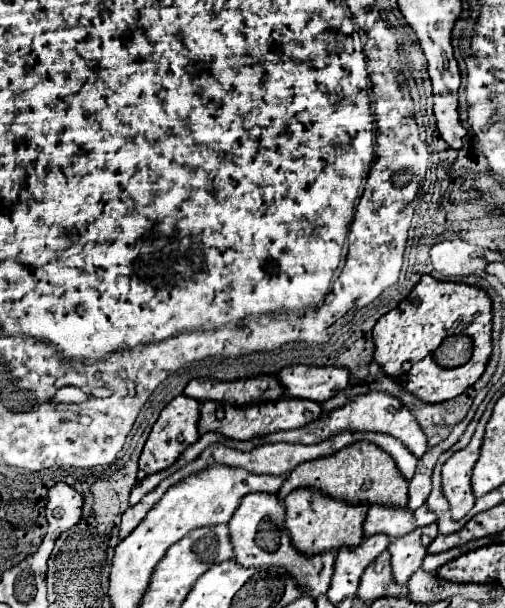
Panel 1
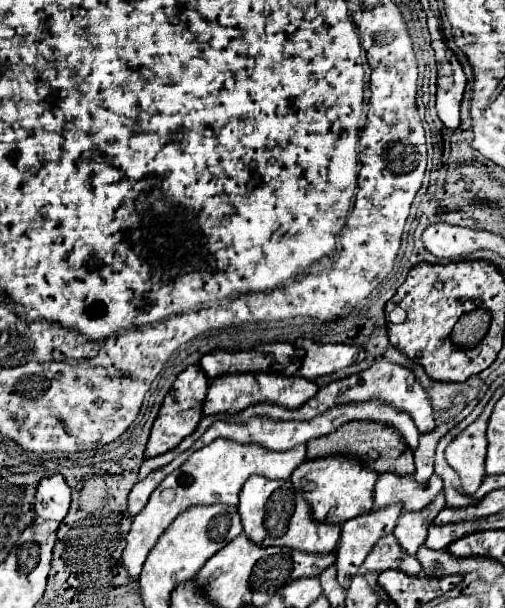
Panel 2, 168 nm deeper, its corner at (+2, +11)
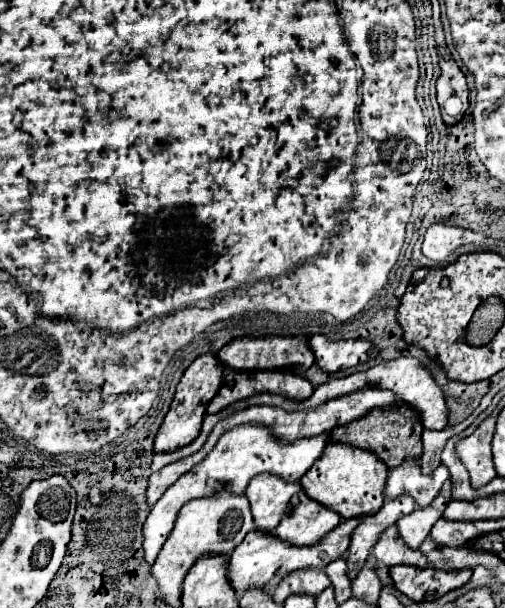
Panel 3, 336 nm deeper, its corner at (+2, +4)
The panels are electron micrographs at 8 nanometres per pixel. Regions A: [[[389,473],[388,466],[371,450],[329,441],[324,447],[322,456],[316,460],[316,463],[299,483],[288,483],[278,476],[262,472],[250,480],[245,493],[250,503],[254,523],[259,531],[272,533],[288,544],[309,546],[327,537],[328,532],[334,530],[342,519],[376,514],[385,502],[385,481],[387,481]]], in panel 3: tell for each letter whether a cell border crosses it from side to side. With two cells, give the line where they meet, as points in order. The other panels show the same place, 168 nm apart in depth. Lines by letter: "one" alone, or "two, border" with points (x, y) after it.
A: two, border (299, 482), (313, 499), (333, 509), (343, 518)

